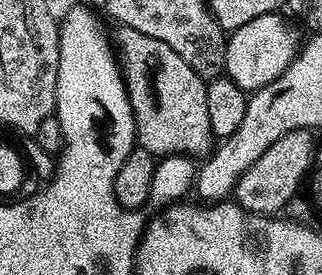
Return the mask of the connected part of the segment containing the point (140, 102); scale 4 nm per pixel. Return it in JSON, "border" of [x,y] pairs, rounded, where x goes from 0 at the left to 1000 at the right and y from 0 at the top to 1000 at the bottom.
{"border":[[[382,91],[357,120],[357,193],[370,211],[388,327],[425,451],[425,527],[491,578],[571,556],[602,578],[652,553],[668,502],[655,476],[655,433],[643,433],[643,295],[599,255],[568,200],[553,200],[506,142],[481,142],[472,120],[444,120],[435,102]]]}

